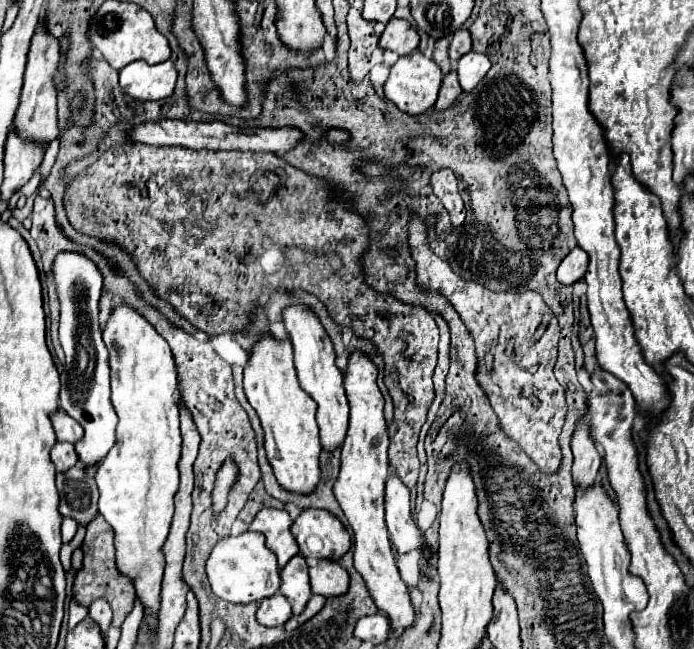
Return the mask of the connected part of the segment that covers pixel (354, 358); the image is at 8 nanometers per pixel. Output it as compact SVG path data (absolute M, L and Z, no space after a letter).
M362 353L350 355L348 371L344 375L346 397L350 401L350 427L348 427L348 435L346 435L346 441L342 447L342 465L340 465L340 475L334 485L334 495L354 531L354 569L360 571L364 583L368 585L368 593L372 593L372 601L376 601L378 611L386 613L386 617L390 621L390 631L394 633L398 629L404 631L404 629L412 627L414 609L410 603L408 587L402 581L398 567L394 563L392 543L388 541L388 531L384 525L384 485L386 485L386 477L388 477L388 427L386 427L386 421L382 415L384 399L376 385L376 377L378 377L378 369L368 357L364 357Z

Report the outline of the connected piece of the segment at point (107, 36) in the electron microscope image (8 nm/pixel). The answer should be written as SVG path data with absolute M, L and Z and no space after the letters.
M106 1L98 9L96 19L90 25L90 37L92 37L94 47L100 51L100 55L116 71L120 71L122 67L126 67L128 63L136 61L136 59L144 59L148 65L162 63L166 59L170 59L170 53L172 53L168 39L162 33L158 33L152 15L134 3Z

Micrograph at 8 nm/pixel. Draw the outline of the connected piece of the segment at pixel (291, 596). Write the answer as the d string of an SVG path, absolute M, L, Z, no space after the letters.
M300 553L296 557L292 557L288 561L288 565L280 571L280 577L282 577L280 593L292 603L292 613L300 615L304 611L308 599L312 597L310 583L308 583L306 559L300 557Z

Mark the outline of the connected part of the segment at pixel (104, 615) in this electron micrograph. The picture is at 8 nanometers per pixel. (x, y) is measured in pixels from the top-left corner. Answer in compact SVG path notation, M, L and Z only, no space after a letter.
M102 599L92 601L92 605L88 607L88 617L92 617L100 625L102 633L106 633L110 627L110 621L112 621L112 609L110 609L108 601L102 601Z

